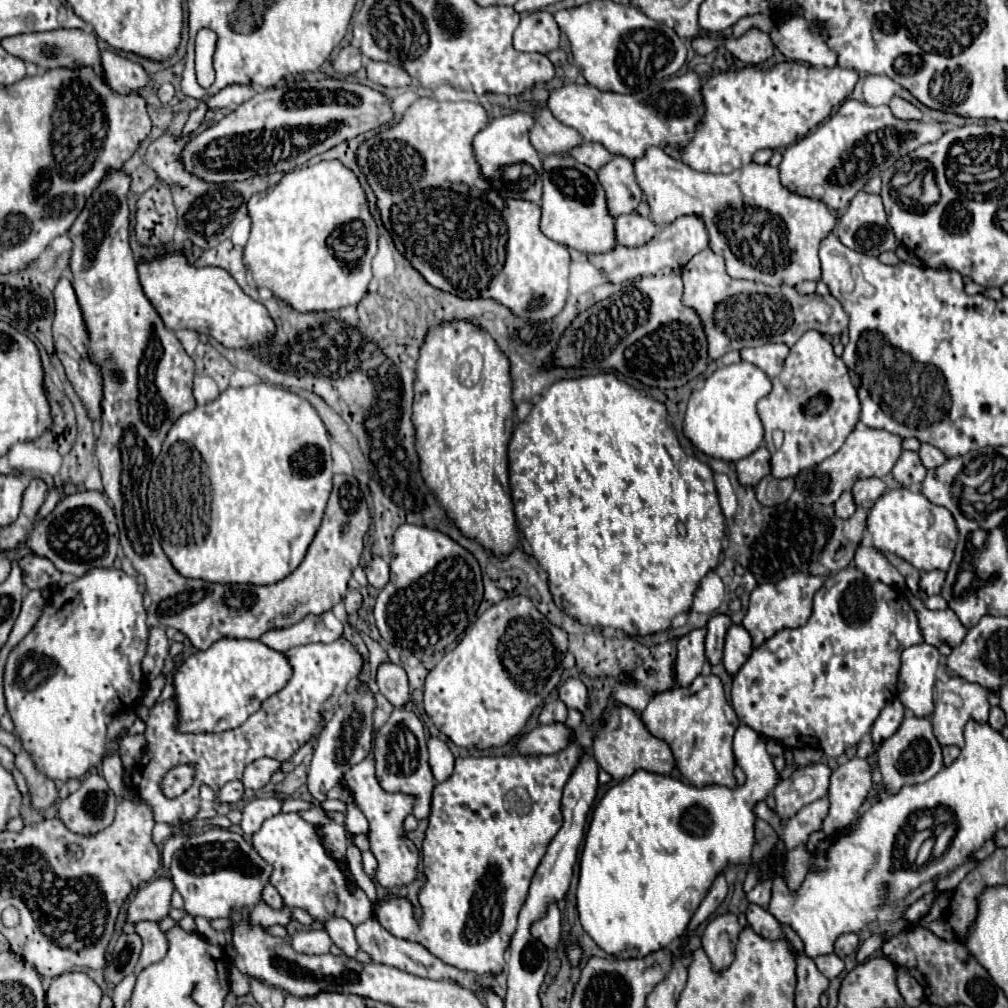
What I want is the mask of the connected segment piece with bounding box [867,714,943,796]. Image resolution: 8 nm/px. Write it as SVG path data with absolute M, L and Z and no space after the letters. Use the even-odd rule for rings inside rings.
M907 714L897 728L897 732L881 742L875 758L867 758L869 766L873 768L877 764L881 776L883 776L883 786L887 788L887 794L893 796L893 792L899 792L905 784L923 784L925 780L931 780L941 768L943 768L943 756L941 756L941 746L933 736L931 720L929 718L915 718Z

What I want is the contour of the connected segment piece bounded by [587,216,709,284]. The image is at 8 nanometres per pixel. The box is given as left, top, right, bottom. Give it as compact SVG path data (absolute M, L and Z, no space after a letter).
M681 216L677 218L673 224L665 226L651 242L647 242L645 246L639 248L627 248L627 246L615 246L613 252L603 252L597 256L589 256L587 254L587 262L591 262L595 268L603 270L607 280L611 284L621 284L625 280L635 280L637 276L653 276L659 272L659 268L663 270L665 266L669 266L675 272L681 272L681 268L697 254L707 250L709 242L707 242L707 232L703 222L697 216Z

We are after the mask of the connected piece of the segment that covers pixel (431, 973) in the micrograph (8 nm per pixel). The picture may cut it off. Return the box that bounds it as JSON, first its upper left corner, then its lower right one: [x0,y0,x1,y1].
[355,916,463,982]

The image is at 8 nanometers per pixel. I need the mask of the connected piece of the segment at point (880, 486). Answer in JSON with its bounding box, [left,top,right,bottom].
[853,478,887,502]

